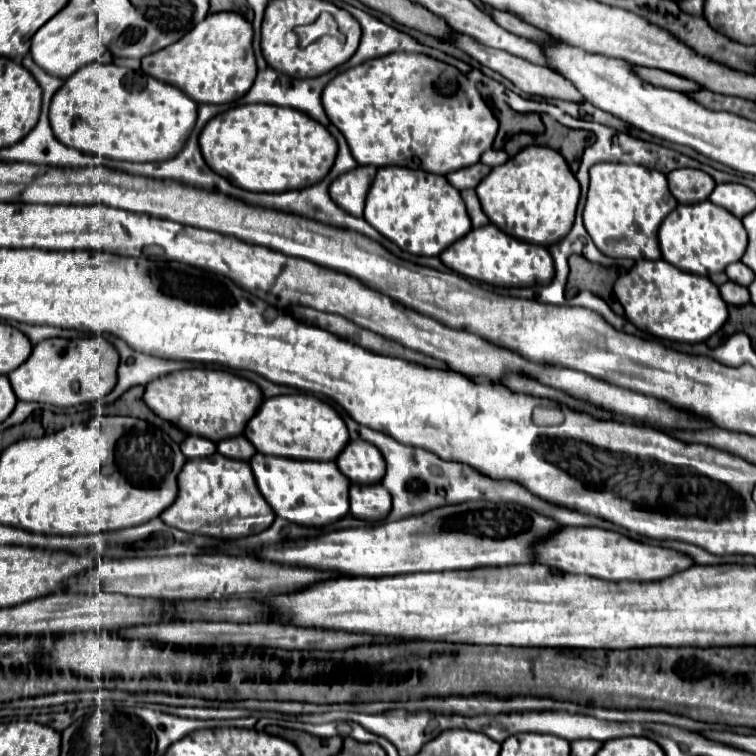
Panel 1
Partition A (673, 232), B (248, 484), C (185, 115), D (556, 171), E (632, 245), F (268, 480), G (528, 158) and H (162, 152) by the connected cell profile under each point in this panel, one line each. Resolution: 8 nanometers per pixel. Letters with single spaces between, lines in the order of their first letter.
A
B
C H
D G
E
F

